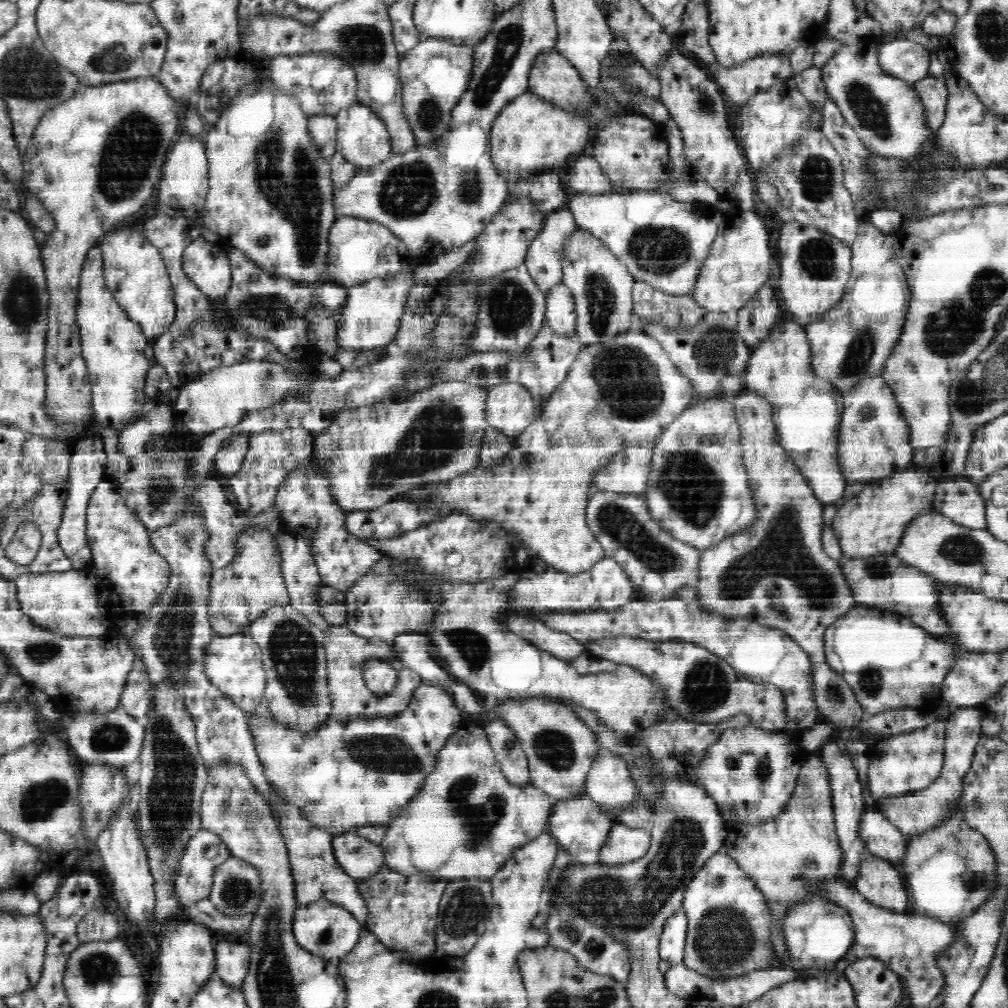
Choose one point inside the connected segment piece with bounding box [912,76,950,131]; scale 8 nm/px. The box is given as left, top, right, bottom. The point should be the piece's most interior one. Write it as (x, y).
(934, 93)

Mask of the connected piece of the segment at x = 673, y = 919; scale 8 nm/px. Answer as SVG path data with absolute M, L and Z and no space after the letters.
M678 909L665 921L660 934L659 955L671 966L683 962L687 930L688 919L683 909Z

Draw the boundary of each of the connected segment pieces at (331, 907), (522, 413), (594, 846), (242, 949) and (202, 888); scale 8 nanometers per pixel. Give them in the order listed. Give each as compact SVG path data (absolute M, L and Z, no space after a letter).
M321 899L297 908L293 916L292 930L298 943L314 956L326 959L341 959L356 946L357 940L360 938L362 925L343 906Z
M510 381L488 386L486 390L486 421L496 431L515 438L538 417L540 407L523 384Z
M580 793L572 799L553 802L546 833L551 834L559 842L560 849L574 856L578 862L594 864L598 861L599 854L617 822L614 817L608 815L602 805L592 800L587 793Z
M222 939L215 945L215 978L240 991L247 978L250 961L249 945Z
M206 829L196 833L187 846L188 852L184 852L184 868L180 868L180 896L184 896L184 904L192 905L209 897L216 870L232 857L232 854L218 833Z

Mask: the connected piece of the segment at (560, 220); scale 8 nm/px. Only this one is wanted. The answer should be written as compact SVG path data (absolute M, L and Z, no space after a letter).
M568 207L557 209L548 216L542 231L529 247L524 264L545 297L553 285L563 282L561 246L576 226Z

